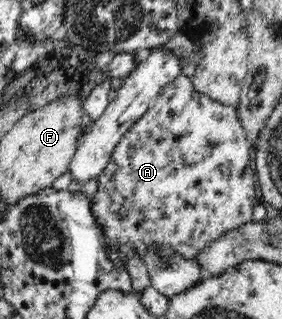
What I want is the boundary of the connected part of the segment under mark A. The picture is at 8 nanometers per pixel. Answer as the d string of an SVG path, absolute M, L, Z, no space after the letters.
M178 77L172 85L168 85L164 92L160 92L154 103L131 128L128 133L118 142L111 160L106 169L99 175L98 189L93 195L92 213L100 226L104 226L104 232L111 245L116 245L117 252L111 253L112 259L125 259L126 255L133 249L137 249L140 256L152 243L170 244L176 253L183 255L186 259L193 259L196 253L210 241L218 239L222 233L230 229L238 228L240 225L253 222L252 209L261 202L256 195L256 177L254 169L250 165L250 144L246 137L244 126L238 121L239 114L236 106L222 105L210 100L208 96L196 91L193 82L188 77Z

